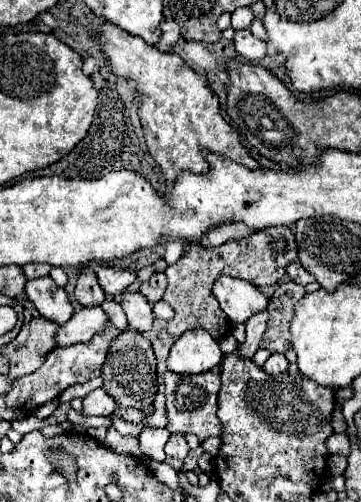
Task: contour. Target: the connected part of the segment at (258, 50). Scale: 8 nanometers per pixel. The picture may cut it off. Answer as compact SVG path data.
M236 30L234 46L240 56L244 56L246 60L252 60L252 62L266 56L266 42L256 38L250 30Z

